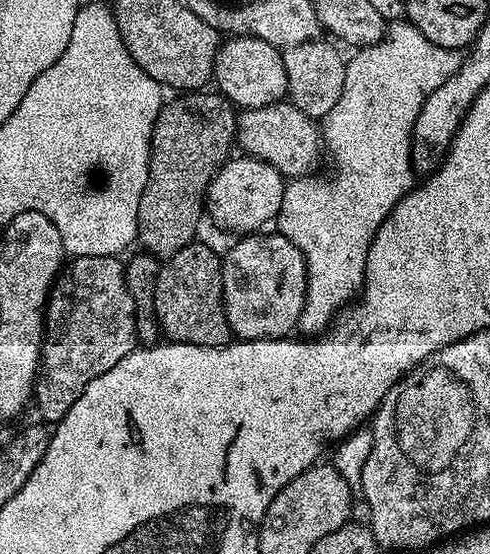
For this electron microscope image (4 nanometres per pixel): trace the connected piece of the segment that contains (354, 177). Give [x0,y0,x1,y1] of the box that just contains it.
[275,19,463,335]

